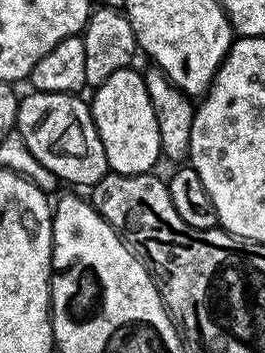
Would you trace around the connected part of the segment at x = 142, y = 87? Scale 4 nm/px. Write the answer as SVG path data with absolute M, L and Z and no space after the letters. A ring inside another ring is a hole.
M129 67L122 71L114 71L106 83L95 86L93 97L90 97L92 122L96 125L98 135L102 139L102 147L106 151L109 170L122 175L142 175L151 173L157 167L156 160L161 160L160 136L158 135L158 119L154 119L154 107L150 107L150 95L146 95L146 83L143 72Z

